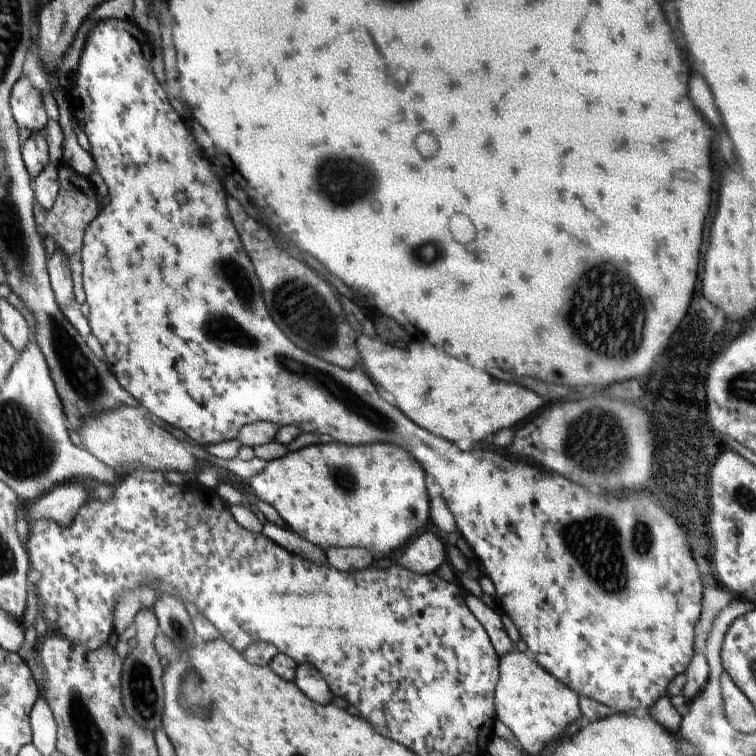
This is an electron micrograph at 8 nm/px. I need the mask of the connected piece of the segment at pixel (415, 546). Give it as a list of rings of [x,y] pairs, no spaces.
[[[431,528],[413,537],[404,548],[406,551],[392,566],[401,566],[416,574],[436,573],[447,559],[446,547]]]

